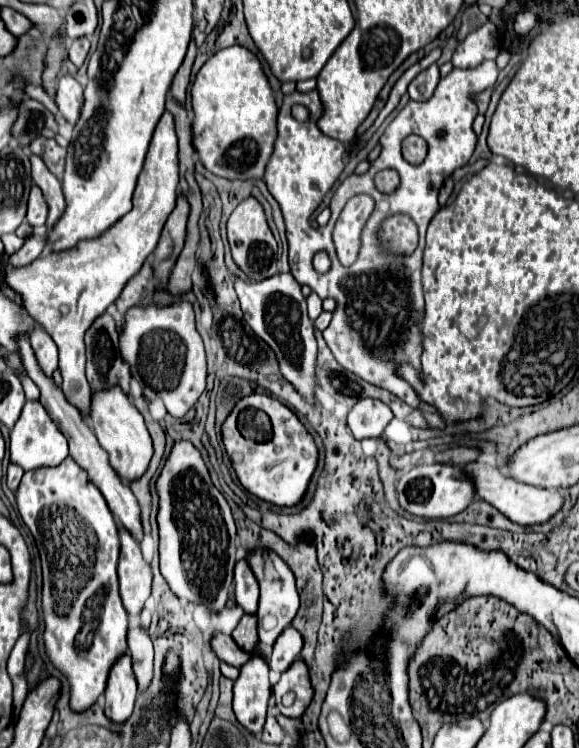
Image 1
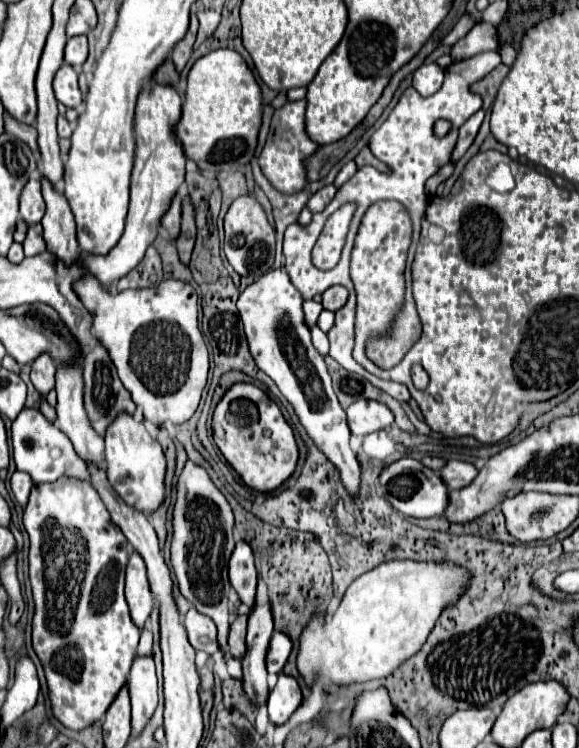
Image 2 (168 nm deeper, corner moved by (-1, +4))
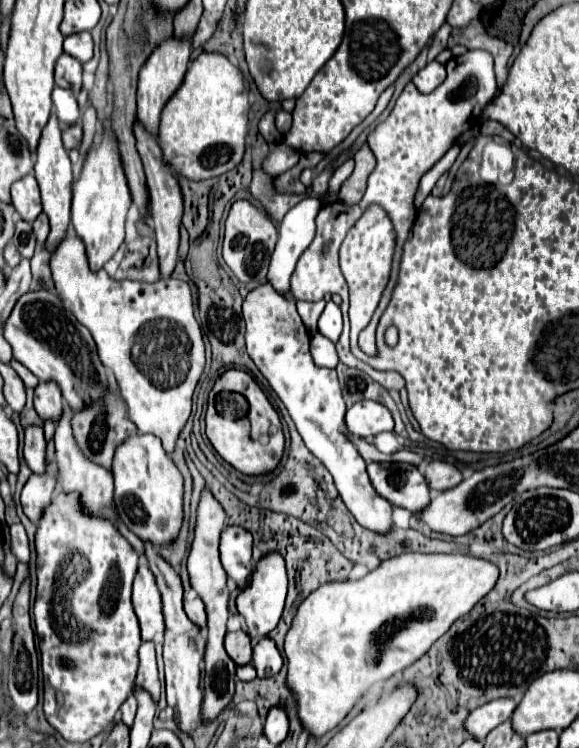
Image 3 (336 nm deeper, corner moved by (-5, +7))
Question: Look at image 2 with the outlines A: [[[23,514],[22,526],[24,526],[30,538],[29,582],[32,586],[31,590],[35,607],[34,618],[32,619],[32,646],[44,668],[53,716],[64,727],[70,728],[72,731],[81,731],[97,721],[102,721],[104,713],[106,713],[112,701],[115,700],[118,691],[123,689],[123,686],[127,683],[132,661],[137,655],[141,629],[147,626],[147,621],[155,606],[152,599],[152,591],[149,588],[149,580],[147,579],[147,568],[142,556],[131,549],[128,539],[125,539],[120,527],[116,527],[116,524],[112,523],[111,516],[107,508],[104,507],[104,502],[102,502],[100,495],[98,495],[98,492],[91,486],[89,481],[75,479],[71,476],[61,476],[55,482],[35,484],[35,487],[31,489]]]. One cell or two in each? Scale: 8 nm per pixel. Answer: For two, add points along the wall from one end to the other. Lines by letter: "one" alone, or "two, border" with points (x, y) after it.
A: two, border (131, 549), (128, 552), (124, 571), (124, 598), (132, 622), (140, 629)

